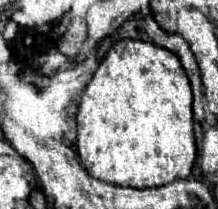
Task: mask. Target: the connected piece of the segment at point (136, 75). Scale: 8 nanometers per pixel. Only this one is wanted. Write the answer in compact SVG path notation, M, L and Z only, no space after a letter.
M124 39L124 41L118 41L112 51L106 55L106 59L100 63L100 67L96 69L92 81L88 83L84 95L82 95L82 101L79 103L78 113L76 116L77 122L77 139L76 139L76 151L79 161L90 177L102 181L102 183L114 183L116 187L134 187L134 189L150 189L150 187L162 187L166 183L172 183L176 179L188 179L190 177L190 171L192 171L193 165L197 157L197 147L194 137L194 113L192 113L192 91L190 91L190 83L188 83L188 77L184 73L184 69L180 67L178 59L154 45L154 43L146 43L146 41L134 41L134 39Z

